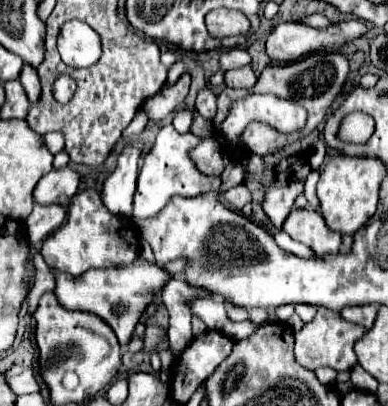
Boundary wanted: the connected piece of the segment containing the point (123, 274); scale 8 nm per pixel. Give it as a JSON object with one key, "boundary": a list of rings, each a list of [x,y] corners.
{"boundary":[[[137,258],[129,266],[109,268],[109,272],[97,272],[89,270],[81,276],[65,276],[63,272],[53,272],[57,280],[55,296],[67,310],[85,310],[91,314],[97,314],[101,320],[105,320],[113,332],[117,334],[117,340],[121,346],[129,344],[133,338],[135,326],[141,322],[147,306],[151,306],[157,300],[157,292],[163,290],[163,286],[171,280],[171,274],[165,272],[155,262],[147,262],[143,258]]]}

